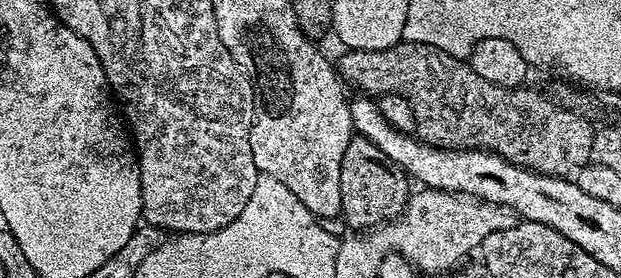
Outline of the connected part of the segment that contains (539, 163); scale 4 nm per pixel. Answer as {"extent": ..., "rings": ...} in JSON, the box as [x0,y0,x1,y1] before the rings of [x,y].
{"extent":[337,42,596,178],"rings":[[[398,42],[393,44],[393,48],[381,48],[380,50],[348,50],[342,51],[339,62],[337,58],[337,69],[340,78],[348,87],[356,86],[358,93],[363,96],[378,96],[380,94],[392,94],[393,96],[405,96],[409,104],[413,107],[413,112],[417,116],[417,137],[420,142],[427,142],[430,146],[440,146],[442,150],[487,150],[491,154],[499,154],[506,162],[513,163],[526,170],[536,170],[539,174],[548,174],[551,178],[567,178],[574,175],[581,167],[591,162],[593,152],[593,136],[596,127],[591,126],[589,119],[579,110],[570,110],[569,107],[555,102],[551,98],[546,98],[539,90],[527,90],[526,85],[522,86],[502,86],[501,84],[489,84],[489,80],[477,76],[473,72],[470,61],[455,58],[449,52],[441,52],[441,48],[433,48],[429,44],[417,44],[416,42]]]}

